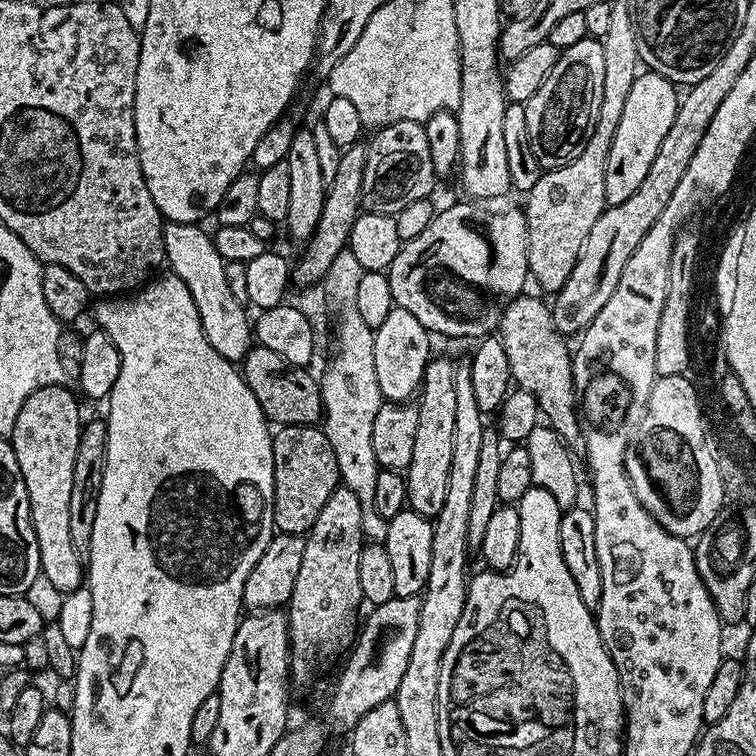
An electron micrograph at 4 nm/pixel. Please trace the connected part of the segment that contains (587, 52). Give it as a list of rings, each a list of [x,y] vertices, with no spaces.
[[[599,39],[574,42],[574,46],[561,51],[548,77],[524,104],[530,146],[541,169],[561,168],[582,154],[598,118],[598,102],[602,98],[602,69],[605,67]]]

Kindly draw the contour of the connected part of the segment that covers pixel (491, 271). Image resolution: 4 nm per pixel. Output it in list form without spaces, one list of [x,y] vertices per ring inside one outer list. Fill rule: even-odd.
[[[467,202],[468,204],[452,204],[448,209],[437,211],[436,217],[418,234],[418,238],[403,241],[400,245],[400,253],[394,258],[394,262],[388,267],[388,281],[390,282],[390,294],[395,307],[402,310],[410,310],[418,322],[428,329],[429,333],[436,334],[441,332],[444,336],[476,336],[483,338],[489,334],[495,333],[500,326],[500,315],[504,313],[504,306],[514,296],[519,296],[525,291],[524,283],[529,283],[530,273],[528,271],[528,227],[524,217],[523,207],[504,208],[499,212],[498,209],[492,208],[488,202]]]

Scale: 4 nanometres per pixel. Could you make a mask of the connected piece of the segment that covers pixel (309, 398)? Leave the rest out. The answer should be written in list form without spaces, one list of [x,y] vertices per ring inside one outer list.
[[[253,346],[244,355],[242,375],[250,386],[254,398],[258,398],[258,406],[262,406],[264,416],[276,426],[285,424],[315,425],[321,419],[324,402],[320,394],[317,377],[308,373],[304,366],[286,366],[284,359],[274,350]]]

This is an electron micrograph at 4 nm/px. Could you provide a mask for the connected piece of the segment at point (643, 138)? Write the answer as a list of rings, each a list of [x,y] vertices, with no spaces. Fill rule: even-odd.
[[[641,71],[634,86],[630,86],[630,95],[626,98],[626,107],[622,110],[622,122],[618,122],[618,130],[614,134],[614,142],[606,158],[604,199],[609,205],[626,202],[626,198],[630,198],[634,190],[638,190],[642,178],[646,178],[650,162],[654,162],[654,154],[658,154],[658,146],[662,146],[666,130],[670,130],[670,122],[674,122],[677,103],[677,85],[656,72]]]

